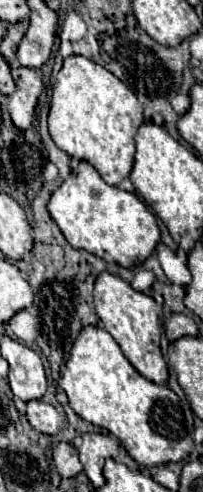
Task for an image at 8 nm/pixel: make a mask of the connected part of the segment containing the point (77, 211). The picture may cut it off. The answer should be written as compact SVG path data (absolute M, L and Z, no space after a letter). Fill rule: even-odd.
M80 162L78 168L54 190L48 212L52 220L62 230L64 238L74 248L88 250L106 262L120 264L124 268L134 268L142 264L160 242L160 228L154 214L146 208L146 204L116 186L108 186L98 170L88 162Z

